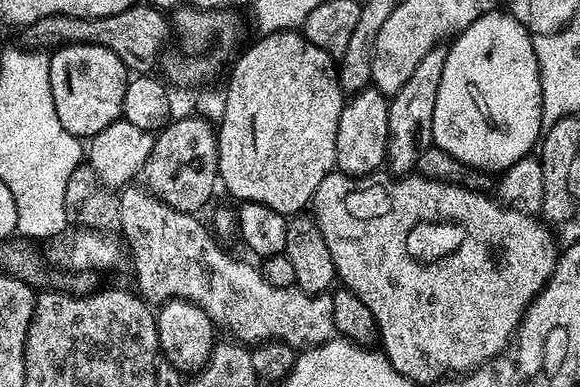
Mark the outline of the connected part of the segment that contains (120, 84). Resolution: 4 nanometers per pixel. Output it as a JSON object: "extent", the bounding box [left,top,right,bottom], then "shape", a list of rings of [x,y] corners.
{"extent":[48,43,130,141],"shape":[[[70,43],[67,47],[55,48],[48,65],[54,109],[58,109],[58,121],[62,121],[62,129],[66,129],[66,133],[88,141],[102,133],[106,125],[121,118],[122,97],[126,95],[130,72],[118,57],[114,57],[114,53],[110,53],[110,49],[89,43]]]}

